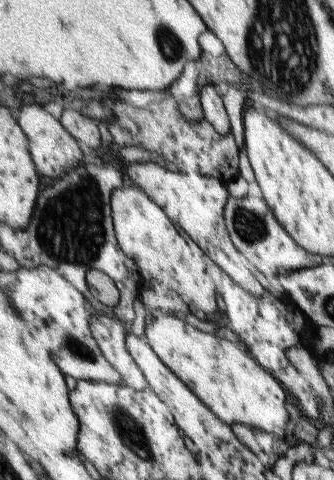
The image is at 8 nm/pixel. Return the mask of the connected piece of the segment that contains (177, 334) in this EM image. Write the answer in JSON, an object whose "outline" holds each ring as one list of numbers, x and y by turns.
{"outline":[[158,312,146,324,145,337,158,356,190,386,224,422,238,423,276,434,283,443,288,424,282,384,244,345,204,332,174,313]]}

